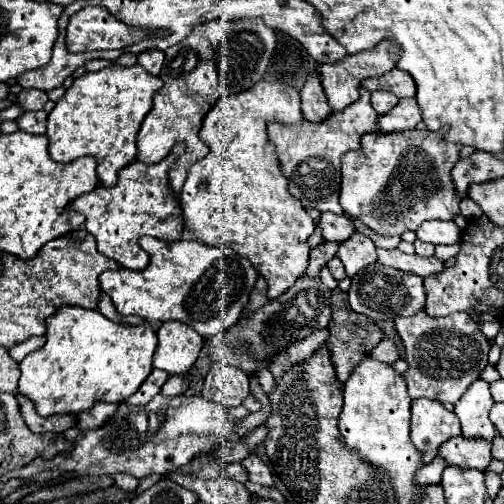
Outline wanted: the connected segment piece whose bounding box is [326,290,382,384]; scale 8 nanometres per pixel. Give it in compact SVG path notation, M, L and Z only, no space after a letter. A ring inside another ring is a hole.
M342 290L332 292L330 308L332 308L332 320L328 324L330 338L326 342L326 348L330 352L332 366L336 370L336 378L340 384L344 384L348 380L348 376L352 374L352 370L370 354L370 350L374 350L378 346L378 342L382 340L382 330L370 318L364 318L362 314L356 314L354 310L350 310L348 296Z

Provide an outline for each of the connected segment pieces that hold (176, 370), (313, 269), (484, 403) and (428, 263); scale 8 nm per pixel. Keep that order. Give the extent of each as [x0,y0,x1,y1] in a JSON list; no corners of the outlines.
[[154,322,204,376],[304,242,338,278],[454,380,496,442],[378,248,444,276]]

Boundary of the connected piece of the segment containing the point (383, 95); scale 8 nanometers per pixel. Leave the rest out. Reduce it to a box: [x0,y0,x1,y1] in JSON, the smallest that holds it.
[372,90,398,114]

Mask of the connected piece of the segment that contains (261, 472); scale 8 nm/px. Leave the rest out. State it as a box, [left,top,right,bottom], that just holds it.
[242,454,272,486]

